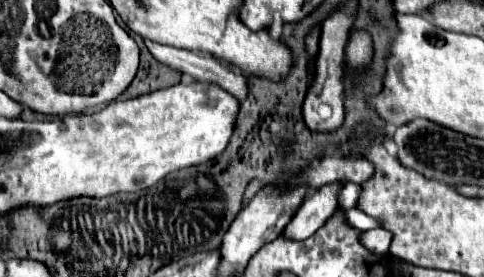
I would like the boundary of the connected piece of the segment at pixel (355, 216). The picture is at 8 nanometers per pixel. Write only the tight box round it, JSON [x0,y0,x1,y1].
[345,208,383,229]

